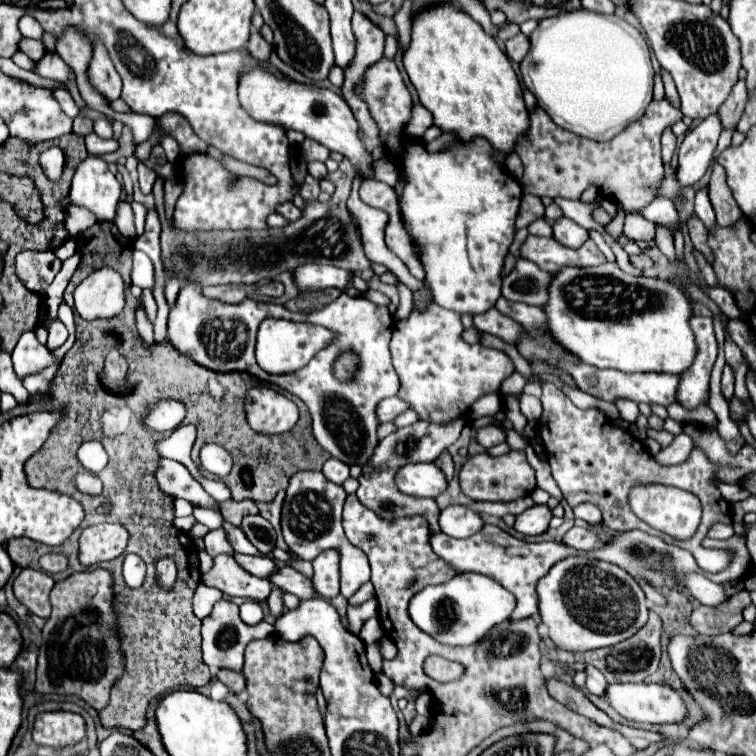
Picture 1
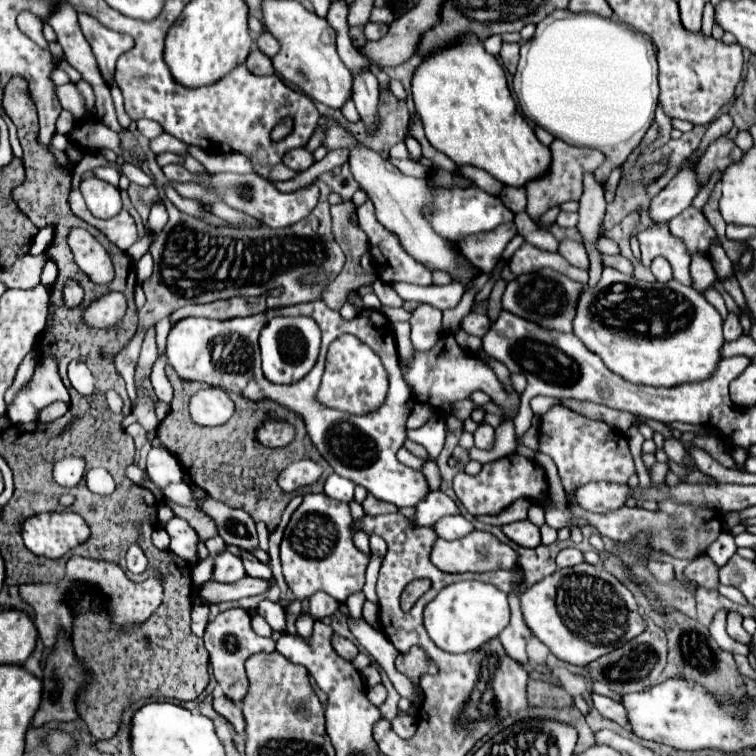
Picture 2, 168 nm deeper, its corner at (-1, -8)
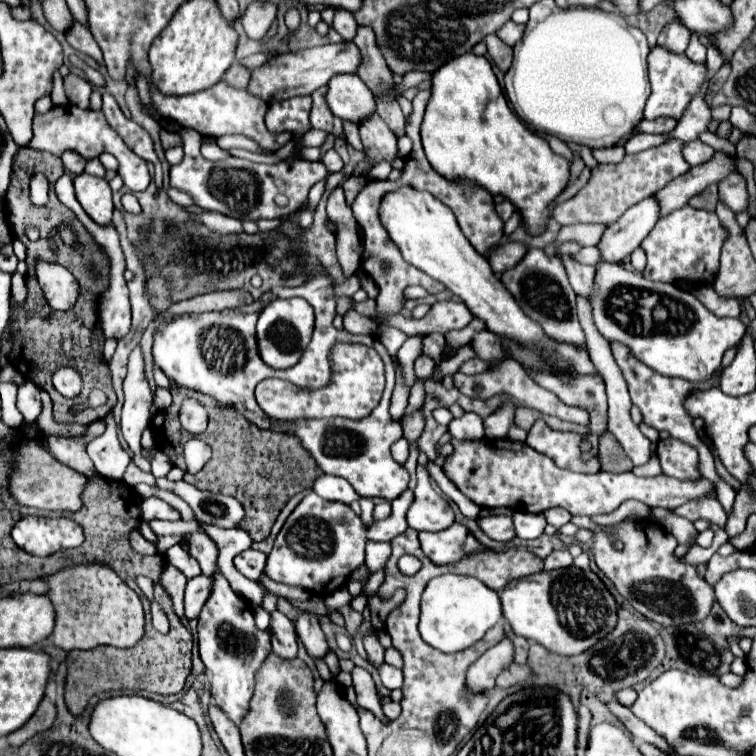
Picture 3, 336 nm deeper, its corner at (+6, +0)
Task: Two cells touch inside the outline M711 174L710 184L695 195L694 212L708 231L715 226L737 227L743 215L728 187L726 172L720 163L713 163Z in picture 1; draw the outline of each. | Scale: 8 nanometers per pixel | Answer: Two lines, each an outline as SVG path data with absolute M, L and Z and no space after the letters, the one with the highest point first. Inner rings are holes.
M713 163L710 184L707 186L707 195L714 209L717 226L737 227L738 220L743 218L742 211L732 197L728 187L726 172L720 163Z
M707 187L700 189L695 195L694 212L696 216L702 220L702 224L706 226L706 230L713 231L717 226L714 209L710 204L710 199L707 195Z

